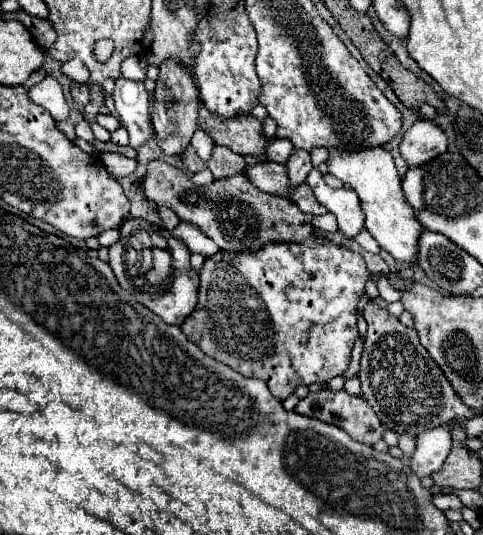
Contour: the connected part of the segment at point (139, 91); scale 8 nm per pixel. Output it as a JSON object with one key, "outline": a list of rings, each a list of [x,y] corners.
{"outline":[[[117,78],[113,90],[115,108],[121,124],[129,132],[129,146],[139,148],[153,138],[153,122],[149,114],[149,94],[143,82]]]}

